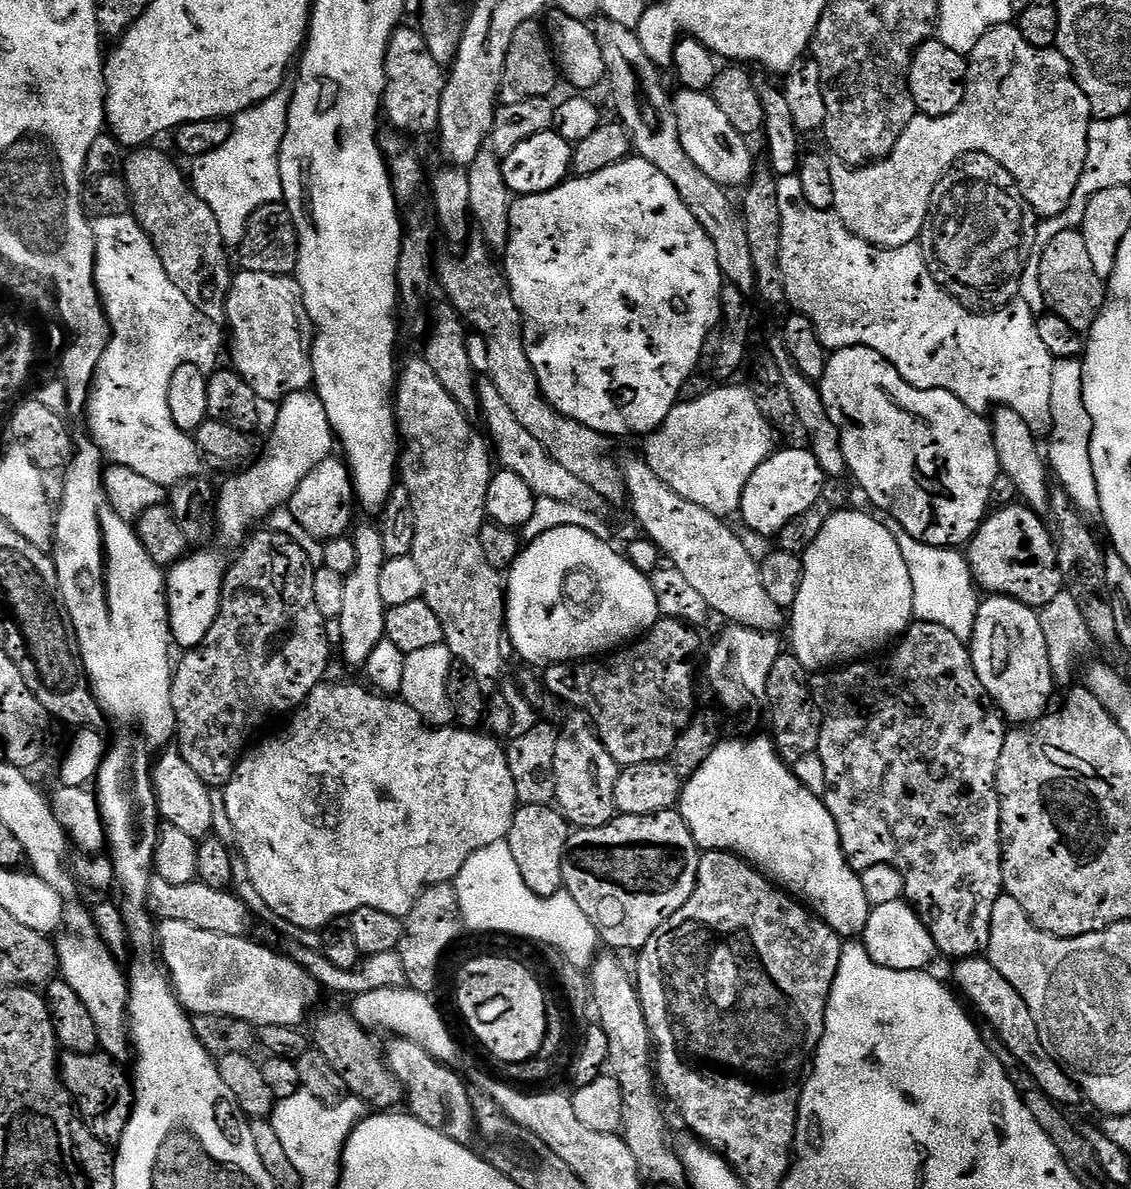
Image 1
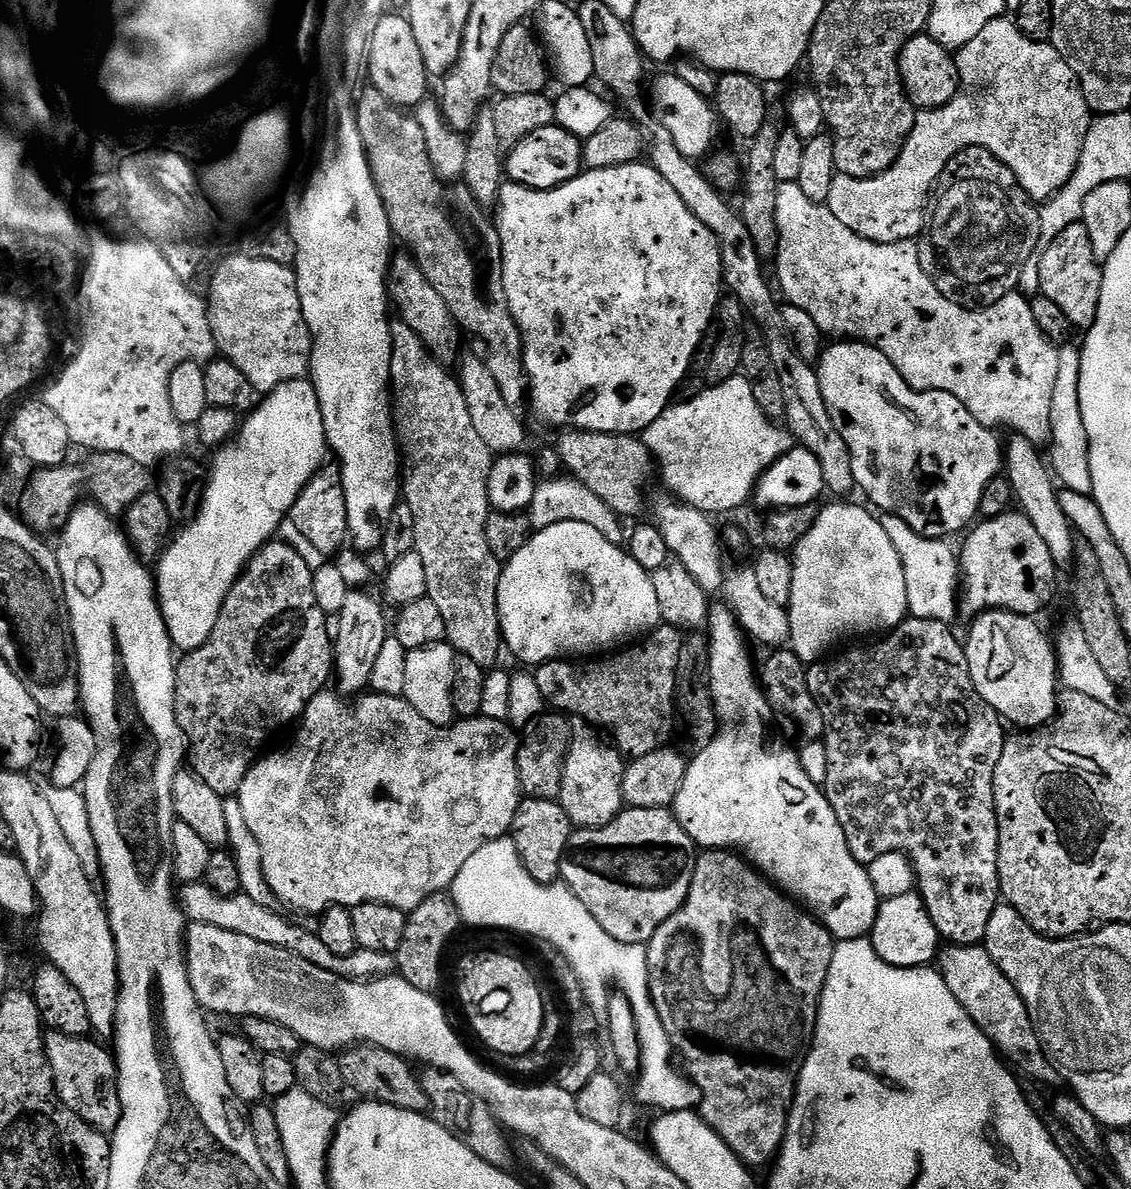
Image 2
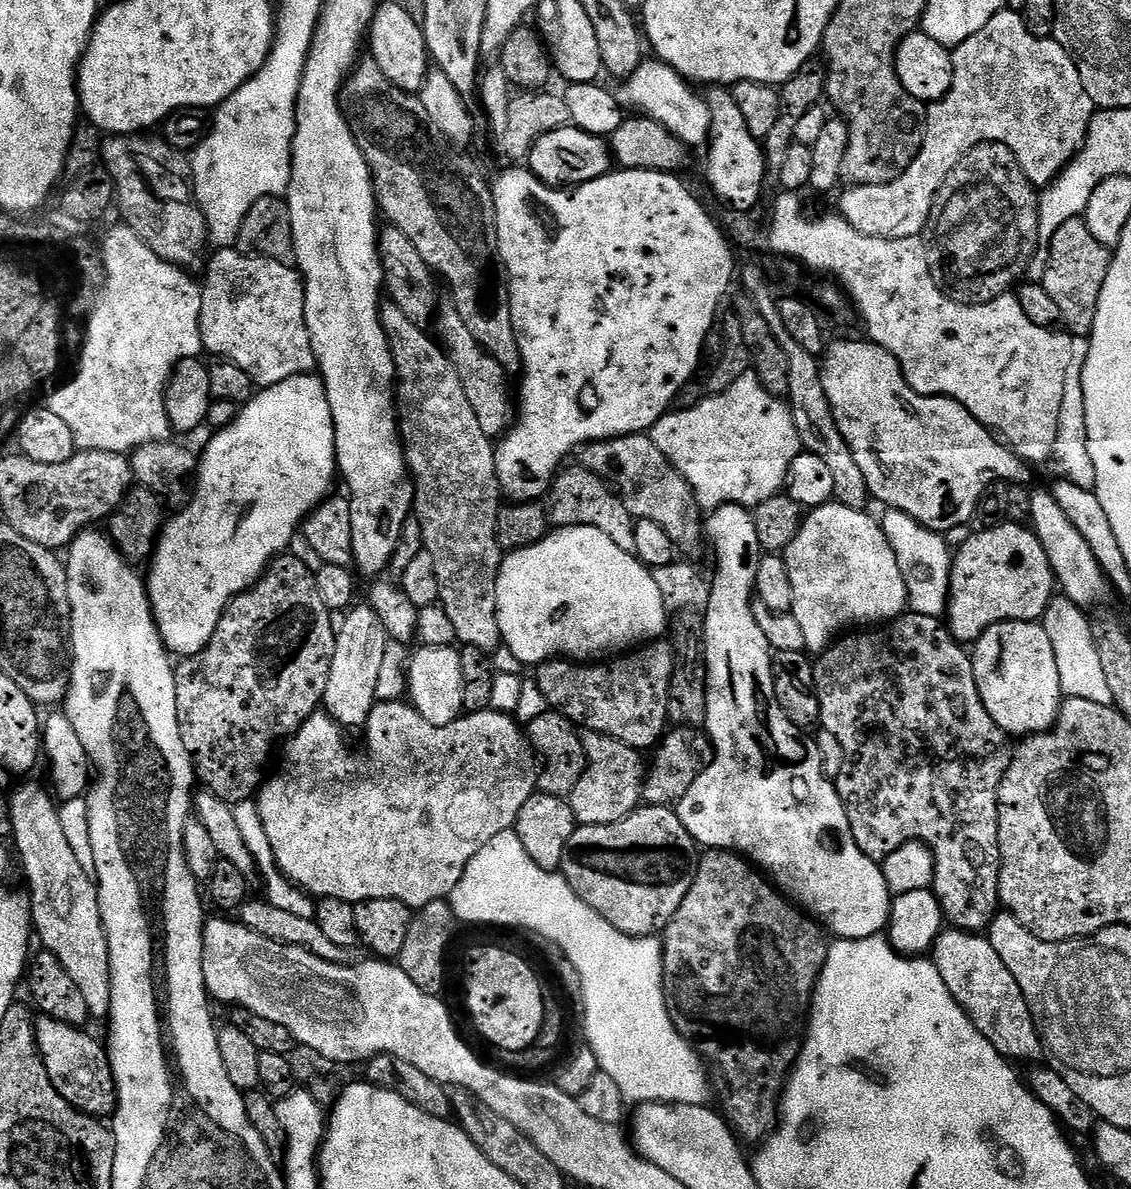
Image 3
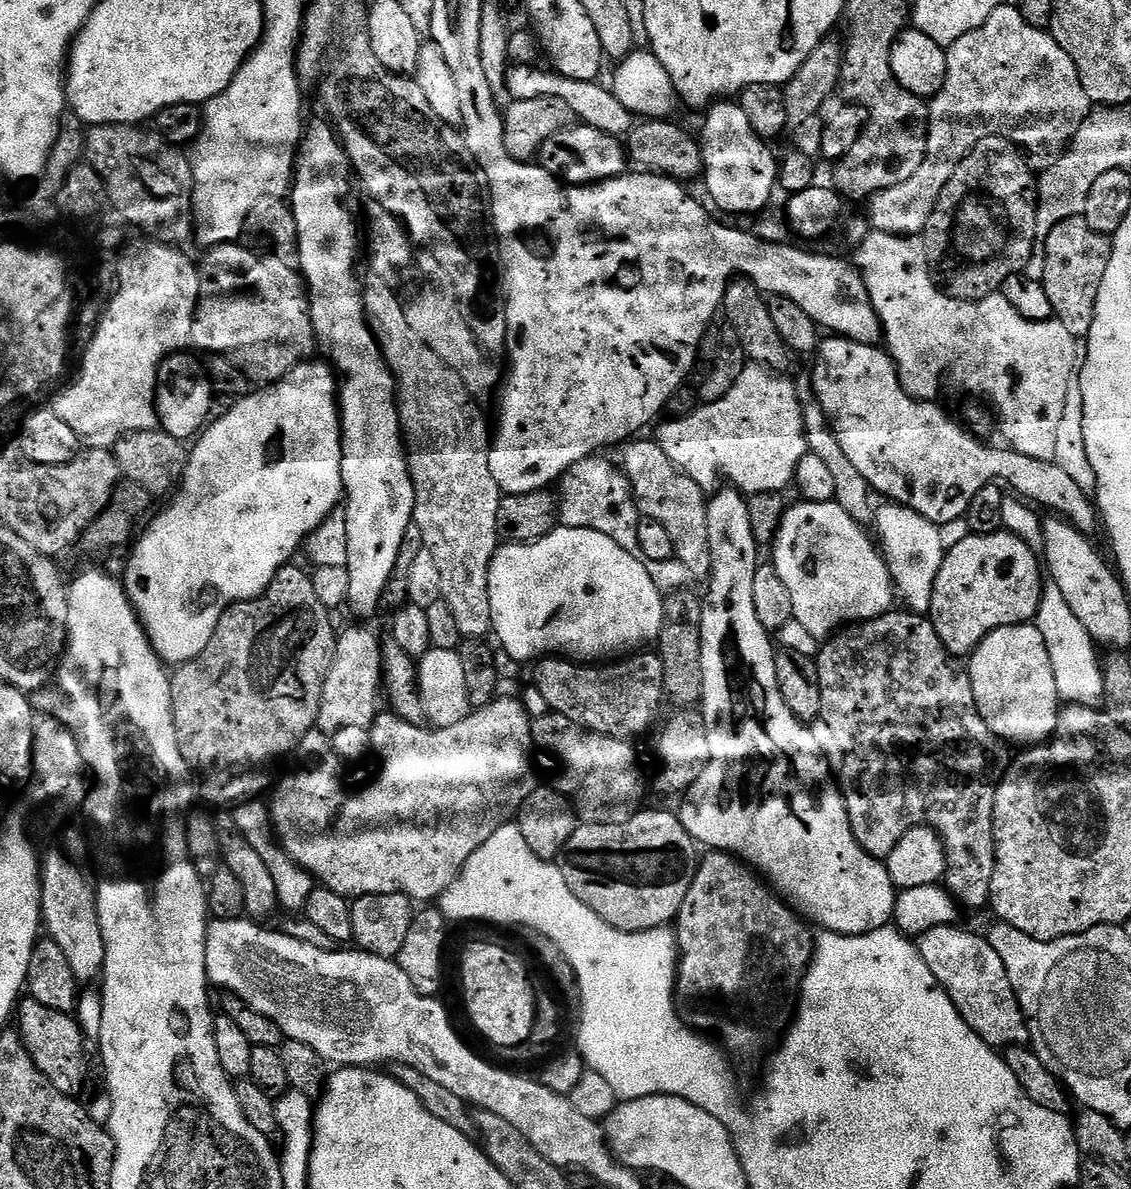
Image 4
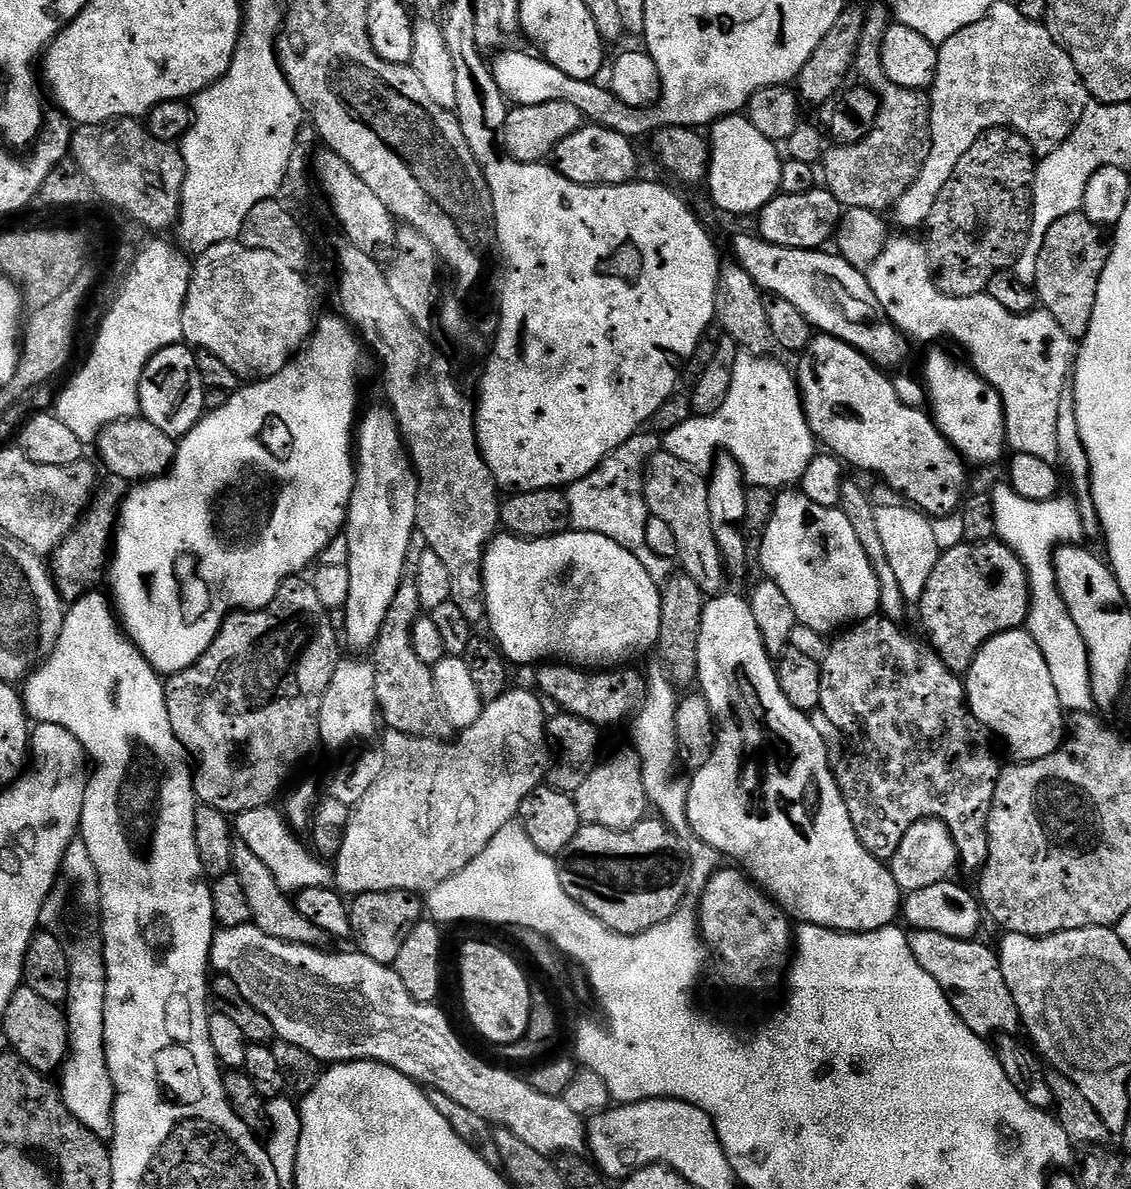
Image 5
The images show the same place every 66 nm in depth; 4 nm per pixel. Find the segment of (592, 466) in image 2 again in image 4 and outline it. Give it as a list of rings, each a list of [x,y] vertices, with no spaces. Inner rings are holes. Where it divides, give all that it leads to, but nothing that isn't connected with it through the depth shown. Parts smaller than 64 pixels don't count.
[[[644,438],[625,443],[622,448],[624,453],[618,459],[619,467],[632,486],[636,509],[640,511],[641,517],[662,522],[662,526],[666,526],[666,534],[670,534],[670,542],[674,542],[674,557],[679,567],[690,570],[697,581],[707,581],[712,574],[712,563],[710,542],[706,538],[708,500],[705,489],[698,487],[692,477],[677,468],[674,462],[670,462],[655,439],[640,439]]]

